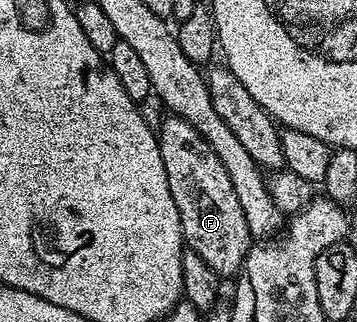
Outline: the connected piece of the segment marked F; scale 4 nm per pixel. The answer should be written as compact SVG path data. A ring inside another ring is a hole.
M167 115L156 128L160 158L164 158L164 174L168 174L168 190L172 190L172 198L176 202L176 210L180 214L182 239L185 247L191 252L200 254L212 270L220 278L237 277L242 270L242 264L250 252L252 237L248 230L248 222L244 218L244 210L240 210L240 202L236 199L236 190L232 190L232 178L228 178L228 170L224 170L224 162L216 158L216 150L208 146L204 138L182 116Z

